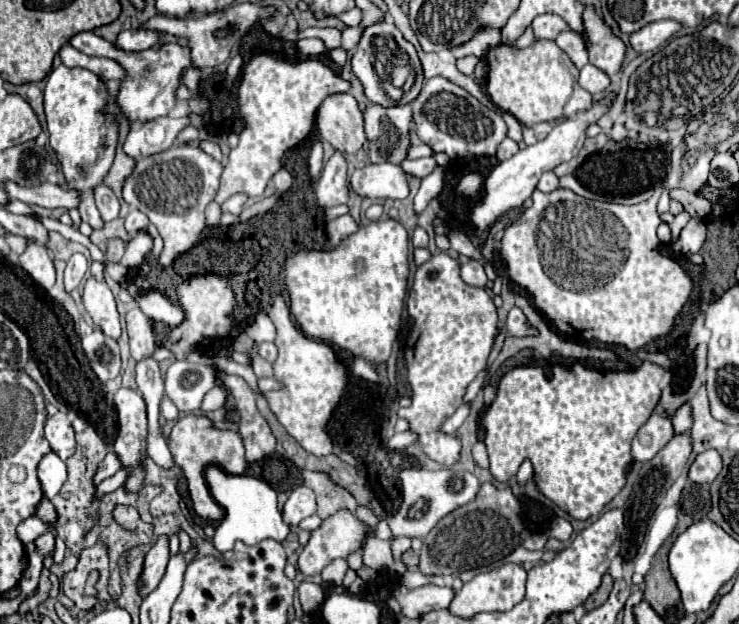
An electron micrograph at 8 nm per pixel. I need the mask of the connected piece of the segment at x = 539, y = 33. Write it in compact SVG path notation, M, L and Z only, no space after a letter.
M545 14L545 16L537 16L533 20L533 30L535 30L535 38L547 38L547 40L555 40L559 32L563 30L569 30L565 20L561 16L555 16L555 14Z

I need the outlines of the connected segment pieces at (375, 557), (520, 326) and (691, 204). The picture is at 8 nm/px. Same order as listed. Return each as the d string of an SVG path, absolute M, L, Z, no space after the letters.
M369 536L365 540L365 554L363 554L363 564L373 568L373 570L383 570L391 566L391 548L389 542L385 540L375 540Z
M513 306L511 312L507 314L507 336L538 335L538 331L532 328L525 318L525 314Z
M676 188L672 189L669 195L671 199L680 202L692 218L703 220L711 213L711 203L698 193Z

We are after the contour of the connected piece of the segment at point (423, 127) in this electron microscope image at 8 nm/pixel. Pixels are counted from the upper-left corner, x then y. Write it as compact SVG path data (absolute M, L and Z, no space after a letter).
M441 76L425 82L419 100L413 104L413 122L417 124L417 136L425 144L451 158L495 156L499 144L507 138L507 124L501 114L489 110L469 92Z

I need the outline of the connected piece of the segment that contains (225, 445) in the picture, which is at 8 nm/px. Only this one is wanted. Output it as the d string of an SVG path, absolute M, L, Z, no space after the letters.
M181 416L174 425L167 443L174 463L183 470L189 482L193 510L205 522L217 522L223 512L219 512L219 504L215 504L211 496L209 484L205 480L205 468L213 464L225 470L227 474L243 474L243 446L229 446L229 430L215 430L207 416Z

